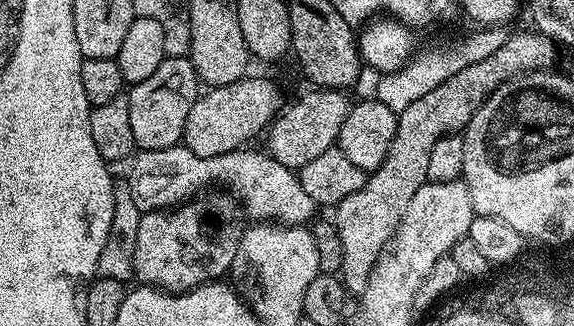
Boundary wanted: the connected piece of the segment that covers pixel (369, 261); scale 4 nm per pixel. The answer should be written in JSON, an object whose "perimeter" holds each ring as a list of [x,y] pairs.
{"perimeter":[[[536,29],[528,30],[510,39],[508,36],[490,55],[459,69],[459,73],[447,77],[443,85],[435,85],[431,93],[423,93],[419,101],[411,101],[411,105],[398,114],[395,137],[391,149],[387,149],[387,157],[383,157],[379,169],[368,172],[363,189],[351,193],[351,197],[343,197],[331,215],[339,229],[339,241],[343,241],[343,265],[339,275],[346,292],[360,293],[369,284],[383,252],[401,228],[403,213],[407,213],[411,197],[415,197],[417,190],[429,179],[427,161],[431,161],[435,141],[445,135],[464,132],[483,101],[487,101],[487,97],[507,79],[514,79],[523,71],[543,71],[554,66],[558,44]]]}

